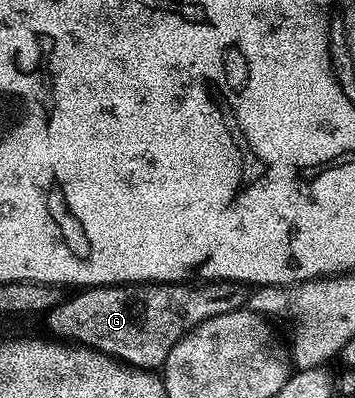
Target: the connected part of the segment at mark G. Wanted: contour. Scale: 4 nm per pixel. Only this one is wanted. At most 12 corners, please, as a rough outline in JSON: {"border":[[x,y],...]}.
{"border":[[241,282],[92,286],[53,337],[157,371],[192,328],[243,309]]}

